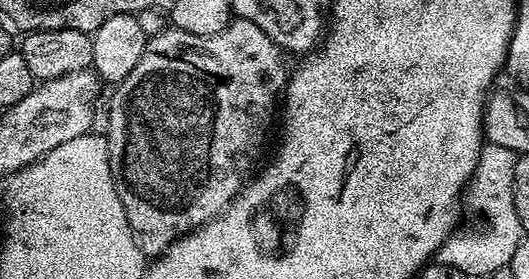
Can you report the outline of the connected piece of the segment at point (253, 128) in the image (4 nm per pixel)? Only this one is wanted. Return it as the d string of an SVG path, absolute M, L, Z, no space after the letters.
M239 18L229 20L221 32L209 36L195 36L182 31L181 28L168 26L162 34L147 37L142 58L138 58L138 66L134 66L134 70L130 70L130 74L126 74L126 78L115 85L116 93L113 94L112 105L108 108L108 132L106 131L112 177L122 198L128 225L135 232L136 240L145 257L161 256L180 237L194 231L195 228L201 228L206 222L219 216L253 175L252 167L255 166L256 159L259 158L260 151L268 140L268 131L272 128L272 115L275 112L277 115L278 101L286 87L284 59L285 53L270 38L270 34L266 34L266 30L254 26L254 22Z

